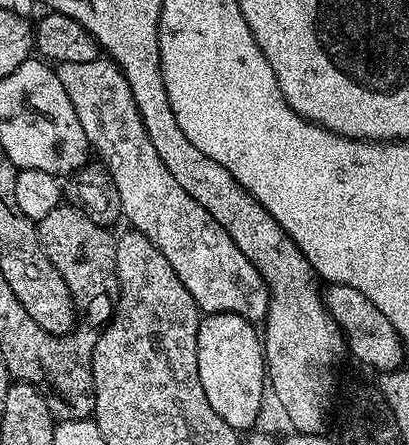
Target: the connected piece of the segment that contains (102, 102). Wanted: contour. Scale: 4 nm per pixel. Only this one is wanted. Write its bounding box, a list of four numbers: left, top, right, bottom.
[55,56,268,323]

